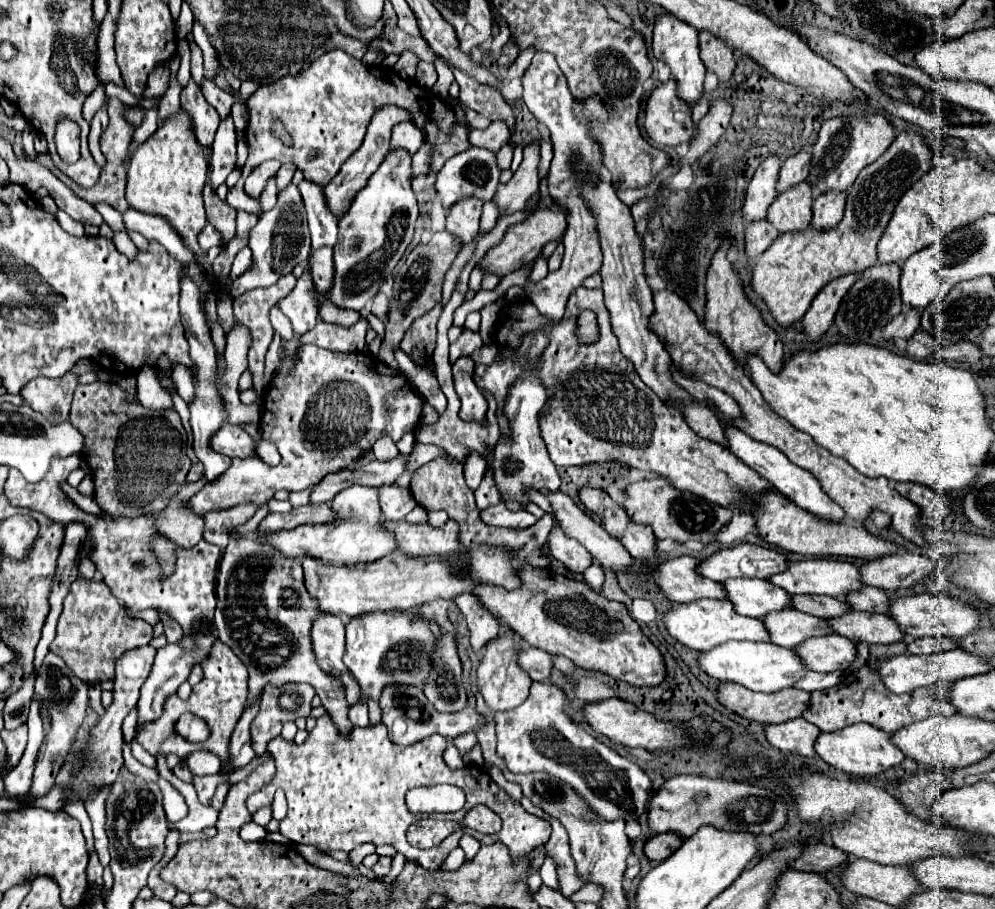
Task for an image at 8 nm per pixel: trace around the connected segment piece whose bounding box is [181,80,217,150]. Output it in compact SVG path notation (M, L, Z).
M189 80L181 92L181 108L191 118L197 142L207 150L213 144L217 130L217 110L203 98L199 86L193 80Z

